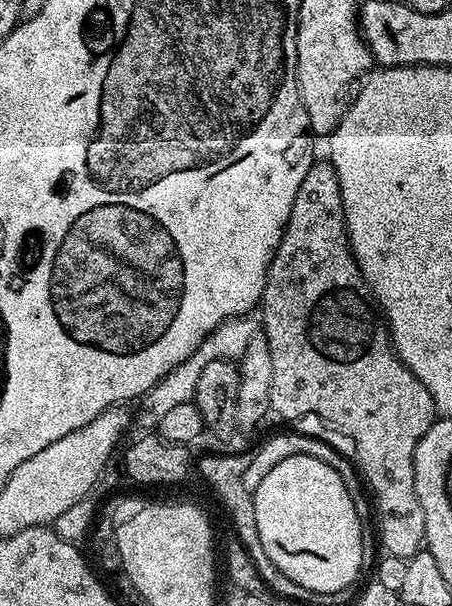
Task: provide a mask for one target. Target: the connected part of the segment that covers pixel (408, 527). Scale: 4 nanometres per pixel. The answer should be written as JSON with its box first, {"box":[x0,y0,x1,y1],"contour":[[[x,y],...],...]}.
{"box":[260,160,436,559],"contour":[[[316,160],[308,168],[308,176],[300,183],[300,189],[296,192],[296,204],[292,204],[292,216],[288,216],[288,224],[282,230],[282,239],[274,253],[274,259],[270,261],[270,267],[266,273],[266,283],[262,289],[262,301],[260,303],[260,330],[268,336],[268,346],[272,348],[272,384],[269,409],[282,418],[302,418],[305,414],[315,414],[326,422],[331,422],[338,430],[343,430],[354,441],[353,461],[356,469],[364,479],[368,487],[369,497],[372,499],[372,510],[378,517],[378,538],[382,541],[383,551],[397,558],[410,559],[412,555],[423,549],[426,540],[426,525],[424,524],[424,508],[420,508],[420,500],[416,496],[416,484],[414,483],[414,457],[416,456],[416,444],[428,432],[430,425],[436,421],[434,401],[420,384],[415,374],[399,360],[398,353],[394,350],[394,343],[390,341],[390,331],[386,317],[382,315],[382,309],[374,298],[374,293],[364,280],[360,272],[354,253],[350,251],[350,234],[346,231],[346,217],[344,216],[344,204],[340,196],[340,180],[336,176],[336,168],[329,160]]]}

